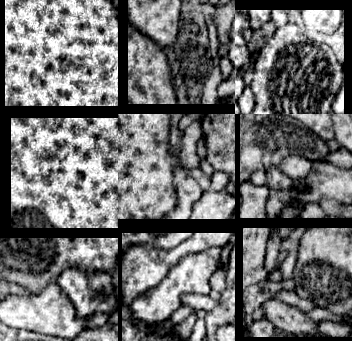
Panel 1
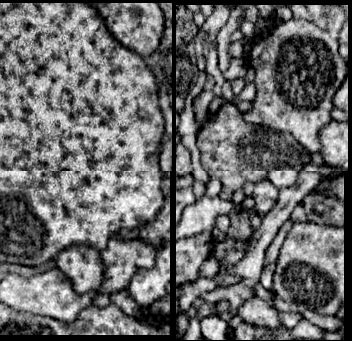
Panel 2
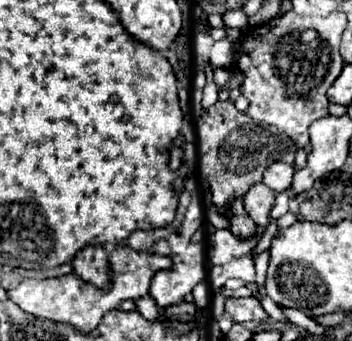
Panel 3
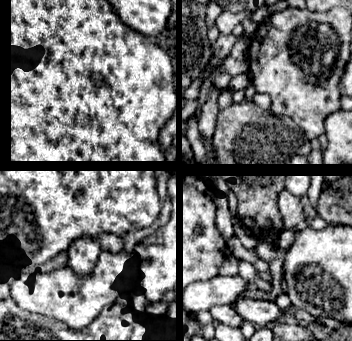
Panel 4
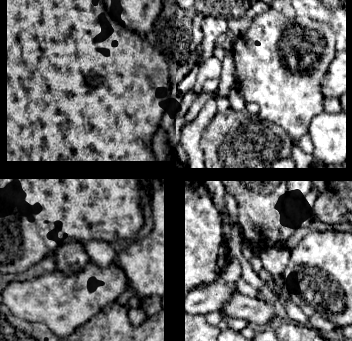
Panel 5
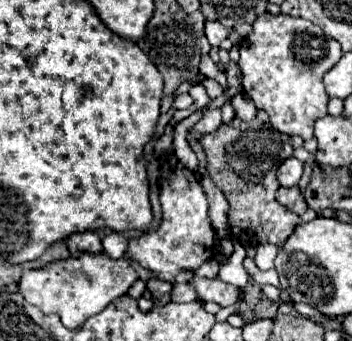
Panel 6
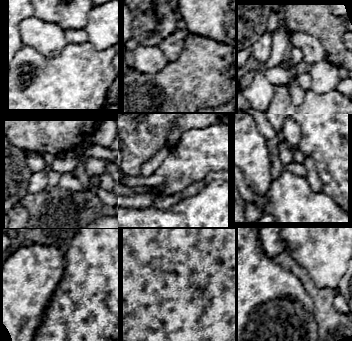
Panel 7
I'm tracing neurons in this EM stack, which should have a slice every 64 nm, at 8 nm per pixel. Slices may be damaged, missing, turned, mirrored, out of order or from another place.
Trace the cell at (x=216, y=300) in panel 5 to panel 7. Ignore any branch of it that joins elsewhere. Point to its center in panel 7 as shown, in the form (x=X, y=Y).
(x=292, y=133)

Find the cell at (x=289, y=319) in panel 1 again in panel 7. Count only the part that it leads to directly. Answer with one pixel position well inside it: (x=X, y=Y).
(x=282, y=113)

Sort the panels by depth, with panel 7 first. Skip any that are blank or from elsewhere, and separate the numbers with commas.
7, 6, 5, 4, 3, 2, 1

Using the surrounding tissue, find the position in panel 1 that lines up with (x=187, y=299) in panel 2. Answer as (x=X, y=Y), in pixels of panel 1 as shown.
(x=200, y=306)

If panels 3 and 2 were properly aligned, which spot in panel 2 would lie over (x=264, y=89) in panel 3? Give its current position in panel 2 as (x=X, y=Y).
(x=269, y=93)

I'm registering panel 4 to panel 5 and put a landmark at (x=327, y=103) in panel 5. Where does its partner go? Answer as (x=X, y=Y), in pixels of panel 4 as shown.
(x=340, y=99)

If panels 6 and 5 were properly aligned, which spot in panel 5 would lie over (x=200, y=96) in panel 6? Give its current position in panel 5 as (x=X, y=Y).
(x=193, y=93)

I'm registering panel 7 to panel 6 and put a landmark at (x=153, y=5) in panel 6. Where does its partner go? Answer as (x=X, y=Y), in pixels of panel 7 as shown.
(x=26, y=242)

